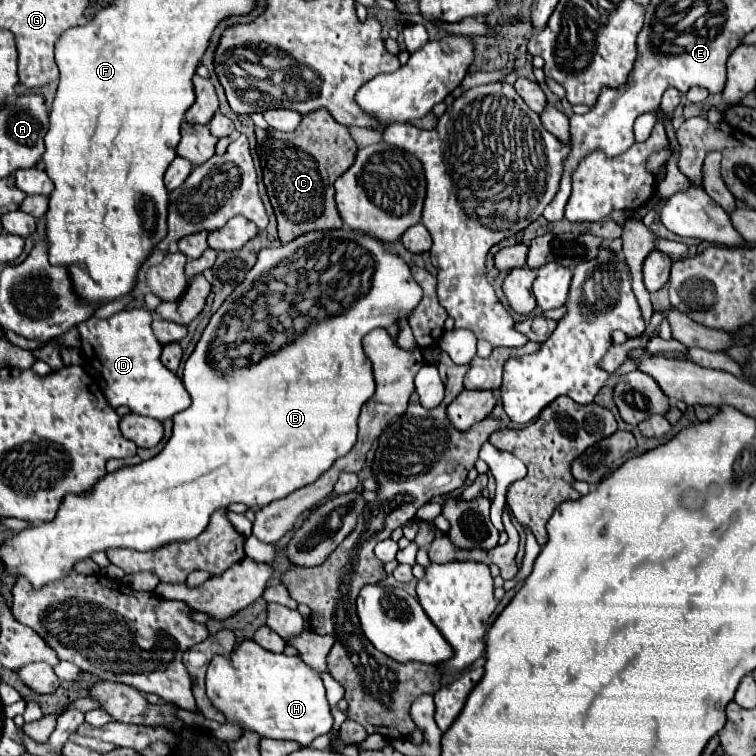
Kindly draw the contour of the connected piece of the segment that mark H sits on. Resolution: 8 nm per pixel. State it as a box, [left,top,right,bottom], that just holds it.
[207,641,333,747]

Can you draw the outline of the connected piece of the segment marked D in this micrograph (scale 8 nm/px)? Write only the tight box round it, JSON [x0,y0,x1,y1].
[77,309,191,421]

